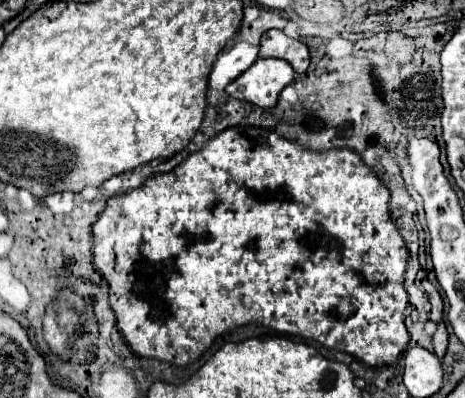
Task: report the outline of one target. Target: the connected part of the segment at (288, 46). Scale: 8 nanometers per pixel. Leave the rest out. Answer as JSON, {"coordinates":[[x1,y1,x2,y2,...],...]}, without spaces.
{"coordinates":[[270,29,262,35,260,41,260,57,278,57,284,59,292,65,292,69,296,73,304,73,310,65,310,55,308,55,308,47,298,41,292,39,288,35,284,35,278,29]]}

